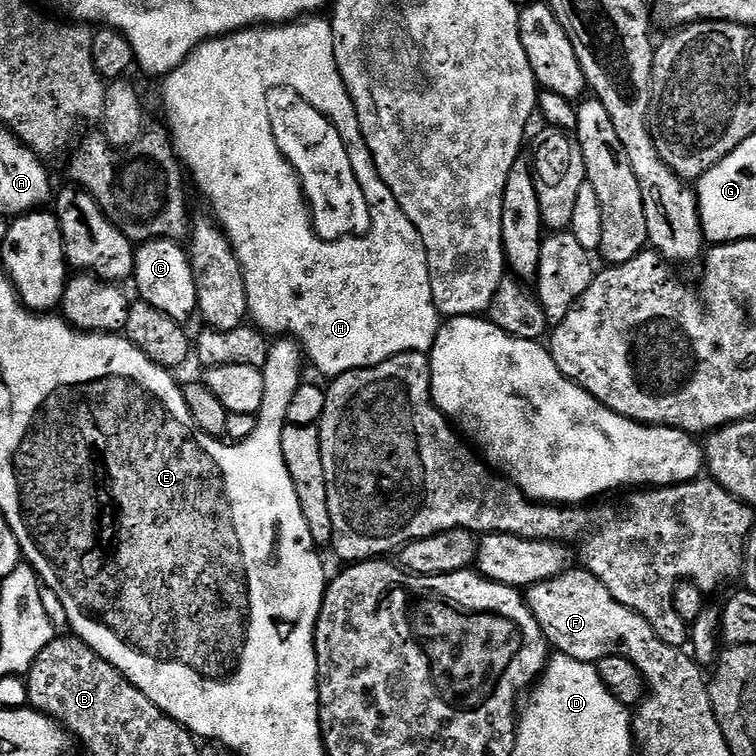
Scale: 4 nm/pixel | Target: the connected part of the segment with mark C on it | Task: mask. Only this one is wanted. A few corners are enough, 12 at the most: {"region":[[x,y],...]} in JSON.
{"region":[[183,243],[136,248],[139,299],[188,322],[197,315]]}

